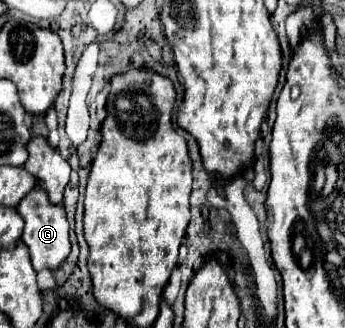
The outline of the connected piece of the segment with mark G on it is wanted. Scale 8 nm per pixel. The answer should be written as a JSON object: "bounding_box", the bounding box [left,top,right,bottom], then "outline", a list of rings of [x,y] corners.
{"bounding_box":[18,187,70,271],"outline":[[[42,187],[32,189],[32,193],[28,193],[28,197],[24,197],[24,201],[20,201],[18,205],[18,213],[24,219],[24,235],[22,241],[28,245],[30,249],[30,259],[36,271],[40,269],[56,269],[70,253],[70,239],[68,239],[68,219],[66,219],[66,211],[64,205],[54,205],[48,199],[48,193]]]}

